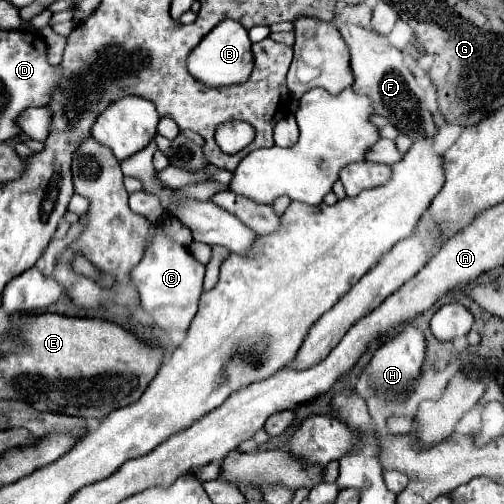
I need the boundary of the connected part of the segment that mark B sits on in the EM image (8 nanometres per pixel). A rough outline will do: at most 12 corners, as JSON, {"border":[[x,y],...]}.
{"border":[[233,19],[207,33],[187,69],[215,89],[253,71],[247,29]]}

